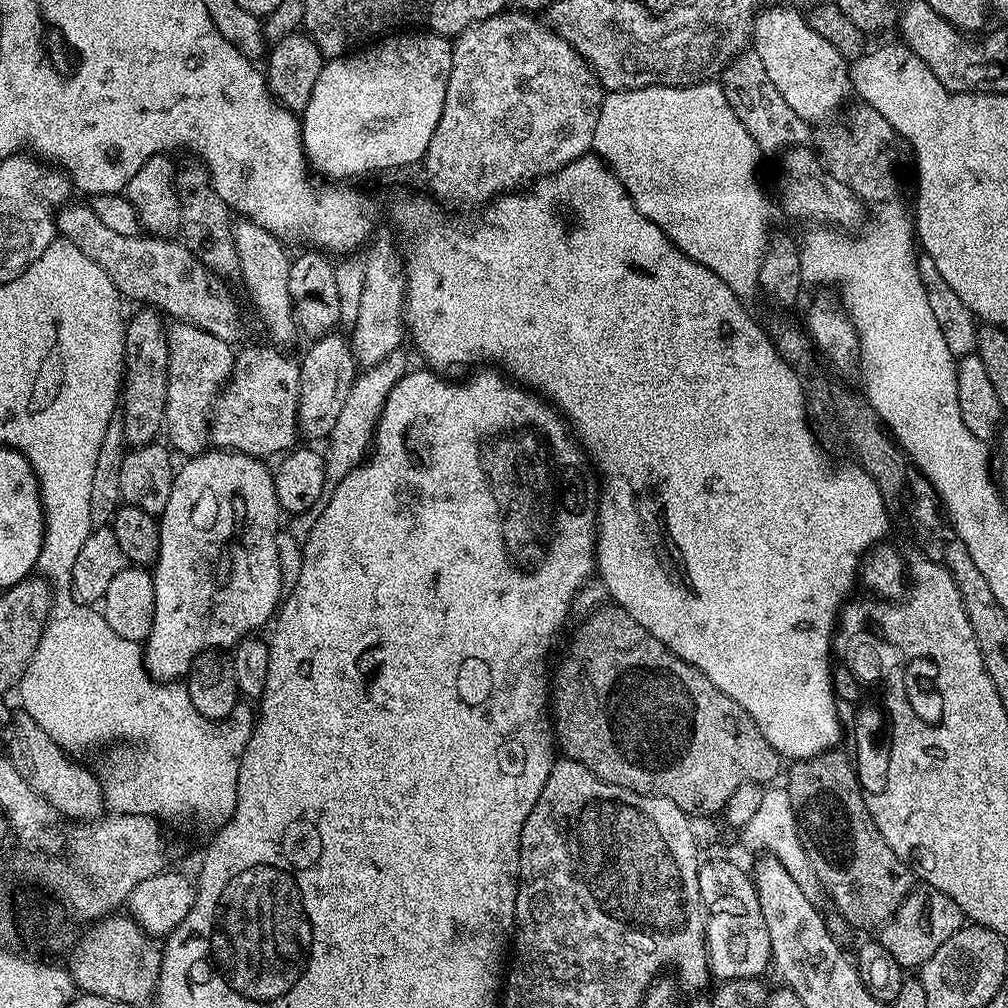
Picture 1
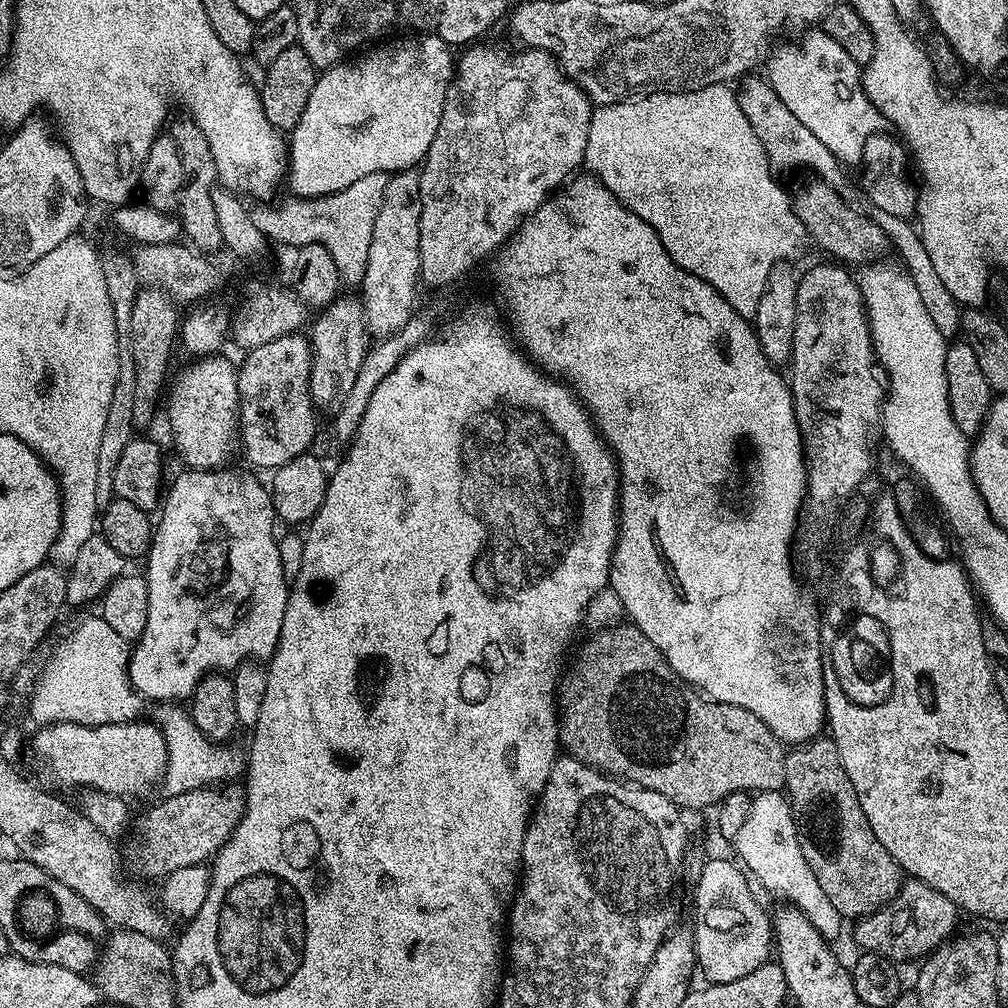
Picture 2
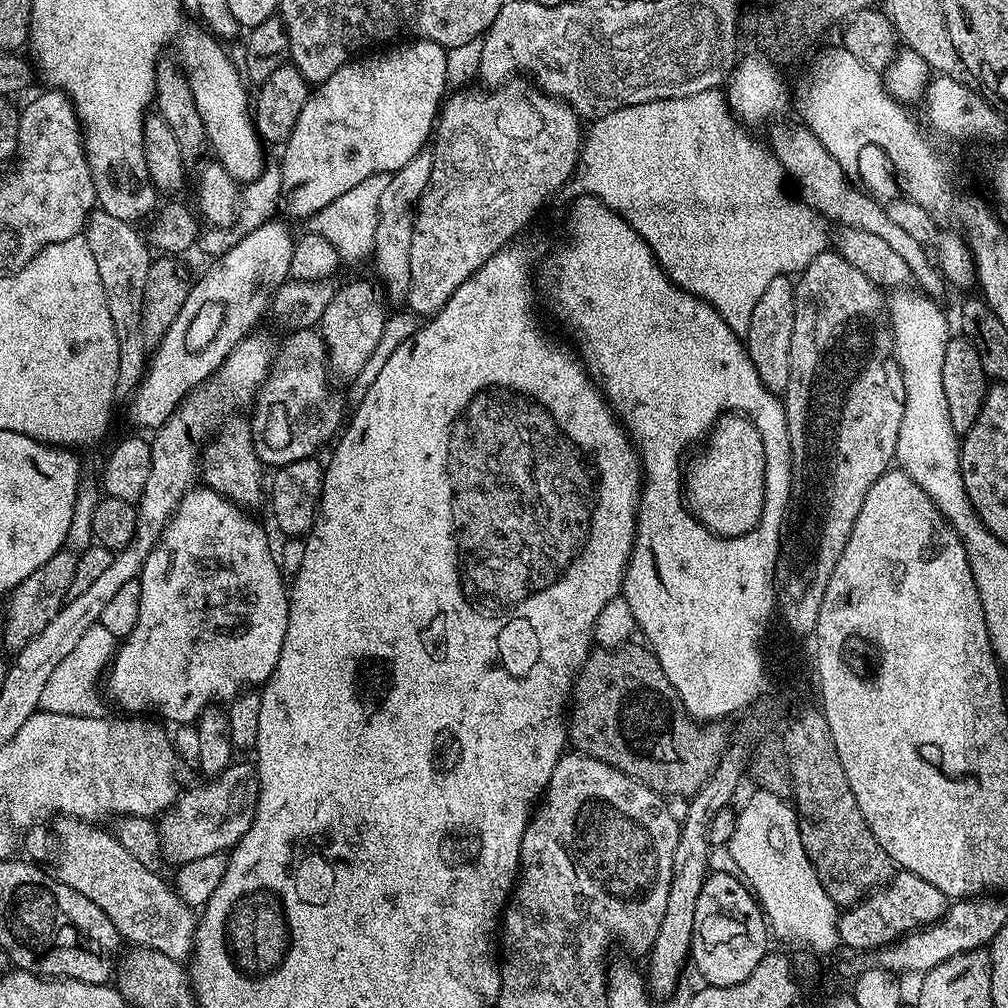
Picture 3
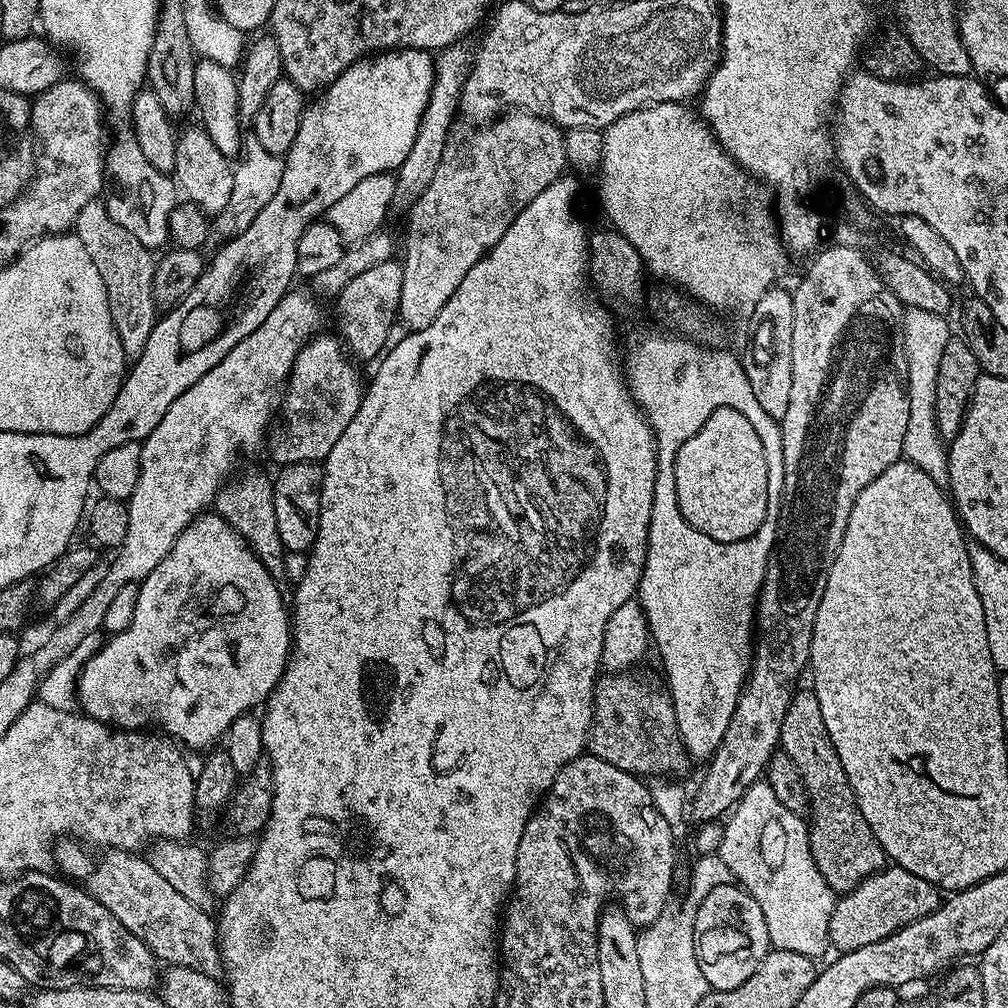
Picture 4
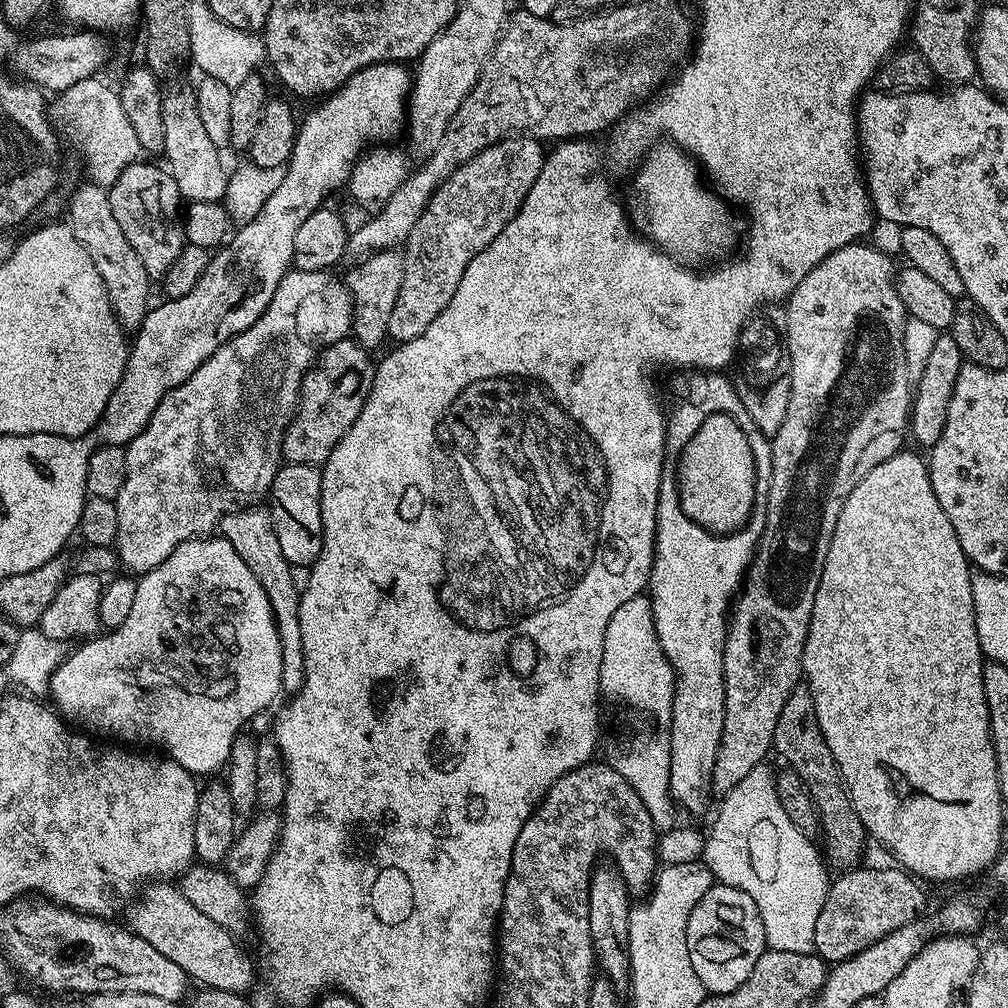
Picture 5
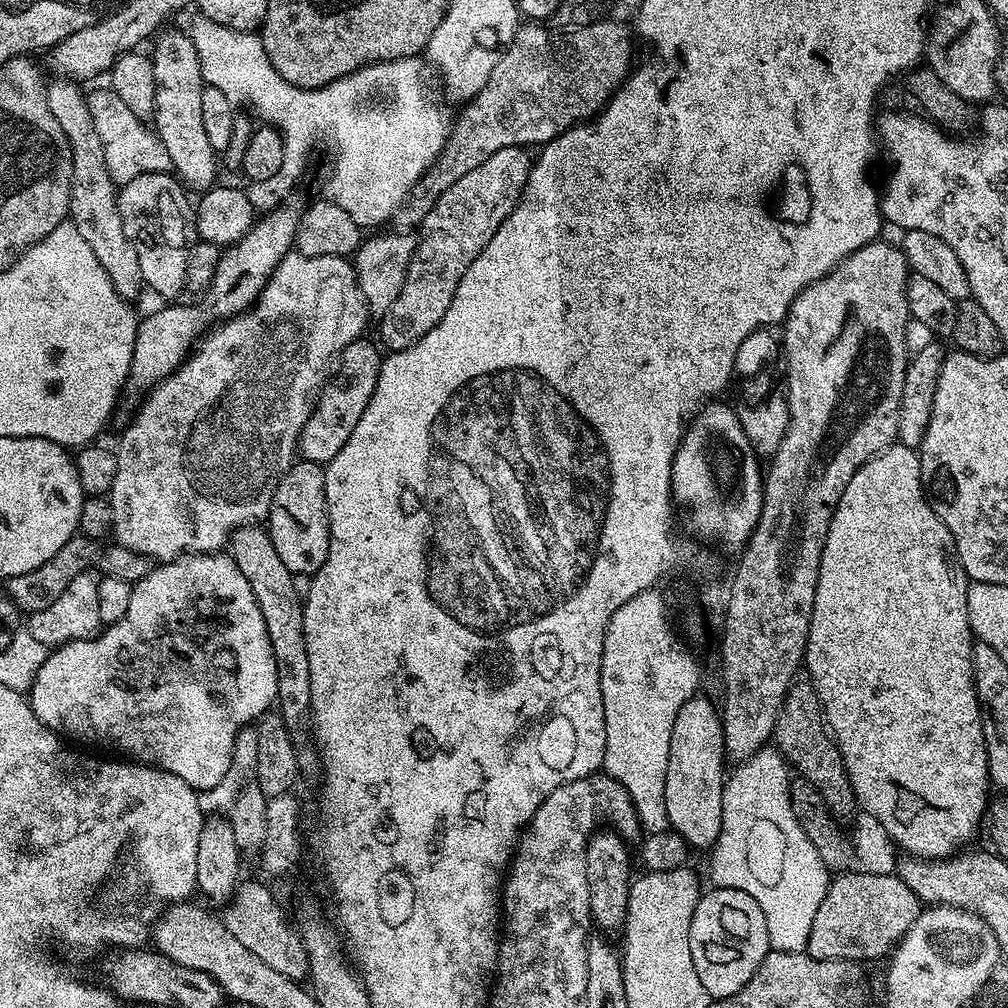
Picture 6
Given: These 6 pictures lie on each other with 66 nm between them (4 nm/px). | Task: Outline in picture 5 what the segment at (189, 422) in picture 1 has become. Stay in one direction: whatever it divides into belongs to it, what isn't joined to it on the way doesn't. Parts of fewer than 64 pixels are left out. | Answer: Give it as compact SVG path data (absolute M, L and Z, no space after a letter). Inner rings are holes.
M249 506L227 512L220 519L218 532L230 541L234 550L238 550L242 562L246 562L246 566L254 570L258 582L262 582L262 590L266 590L266 598L270 598L270 610L274 614L278 638L282 642L282 689L285 693L295 694L302 686L306 670L306 658L302 654L300 592L294 590L294 581L290 579L292 565L286 562L278 542L278 534L274 534L272 513L264 506Z

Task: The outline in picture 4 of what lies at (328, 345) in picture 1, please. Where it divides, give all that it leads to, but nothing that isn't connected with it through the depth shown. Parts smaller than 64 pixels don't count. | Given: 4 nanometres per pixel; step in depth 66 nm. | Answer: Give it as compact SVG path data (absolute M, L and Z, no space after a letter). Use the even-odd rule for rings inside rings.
M393 258L353 278L346 290L335 297L336 328L349 357L356 362L367 362L378 356L386 343L386 336L392 324L397 323L402 294L402 274L404 265L399 259Z

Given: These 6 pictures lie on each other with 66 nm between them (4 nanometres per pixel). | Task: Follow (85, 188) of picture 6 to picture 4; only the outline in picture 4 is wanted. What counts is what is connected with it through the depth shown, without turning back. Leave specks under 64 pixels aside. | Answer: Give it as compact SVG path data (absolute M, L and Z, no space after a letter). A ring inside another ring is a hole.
M99 199L92 200L82 210L78 210L78 218L74 225L74 234L86 246L94 266L98 266L98 274L102 274L102 282L106 286L106 302L110 302L110 318L114 322L114 330L118 330L118 342L122 342L125 361L137 360L146 346L146 338L150 330L156 325L158 319L158 305L152 293L152 283L154 282L154 270L156 260L153 253L130 230L118 226L114 218L110 218L107 203Z

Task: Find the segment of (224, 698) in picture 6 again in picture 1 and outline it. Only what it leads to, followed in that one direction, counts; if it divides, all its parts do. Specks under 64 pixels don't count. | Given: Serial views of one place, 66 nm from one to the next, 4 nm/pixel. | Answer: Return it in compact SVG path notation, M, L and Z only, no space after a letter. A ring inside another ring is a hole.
M205 450L199 456L194 456L183 461L178 471L172 478L172 490L170 502L166 502L166 510L158 518L160 525L160 545L158 546L158 558L151 569L154 582L154 626L150 630L148 639L143 641L144 666L148 669L148 675L161 682L176 682L188 675L191 664L203 652L213 650L232 650L241 640L251 637L264 623L275 617L281 603L282 591L285 587L284 575L280 573L280 551L276 541L281 531L280 516L282 509L272 481L272 472L267 468L265 461L258 456L251 456L242 452L231 450Z

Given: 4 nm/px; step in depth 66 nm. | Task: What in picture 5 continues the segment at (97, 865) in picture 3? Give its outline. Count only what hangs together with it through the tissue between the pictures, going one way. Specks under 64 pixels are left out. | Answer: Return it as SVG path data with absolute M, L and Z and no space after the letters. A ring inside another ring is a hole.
M152 882L144 890L140 901L132 908L131 931L146 938L146 942L150 942L154 950L166 954L170 962L182 966L188 977L195 983L197 980L200 986L247 993L256 972L252 969L251 958L236 945L237 937L218 922L206 918L201 910L183 896L175 883Z

